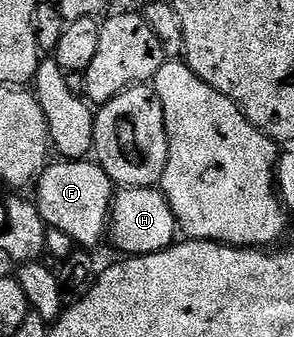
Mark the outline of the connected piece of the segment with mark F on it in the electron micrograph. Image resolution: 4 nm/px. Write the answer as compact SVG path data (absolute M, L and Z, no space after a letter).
M90 159L81 160L63 160L54 164L48 163L43 171L37 177L37 183L34 185L33 203L40 212L48 229L60 232L63 236L68 236L73 243L77 244L80 249L94 250L109 232L109 221L111 219L111 201L113 199L113 185L109 174L98 162L92 162Z

